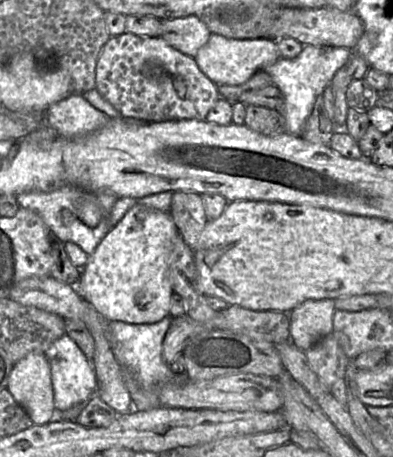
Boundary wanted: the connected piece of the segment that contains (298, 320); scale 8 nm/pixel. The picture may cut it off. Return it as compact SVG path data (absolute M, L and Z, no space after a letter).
M309 299L290 313L290 340L304 353L317 341L331 333L334 299Z

